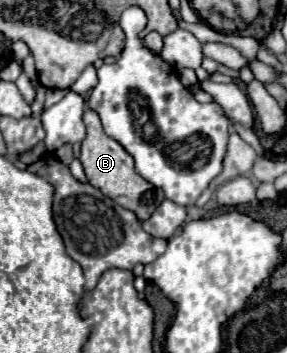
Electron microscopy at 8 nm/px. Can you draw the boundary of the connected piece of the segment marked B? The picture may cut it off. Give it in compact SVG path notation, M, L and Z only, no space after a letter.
M87 108L85 114L83 114L83 122L87 126L87 136L81 142L81 156L79 156L79 160L81 160L83 168L85 168L85 176L87 176L89 184L99 188L105 196L113 198L113 202L117 202L119 206L125 206L127 210L133 210L137 214L137 218L143 222L165 200L163 192L159 188L155 188L153 184L149 184L145 178L141 178L135 172L133 158L123 150L121 144L117 144L113 138L109 138L103 132L101 120L99 120L95 110Z

